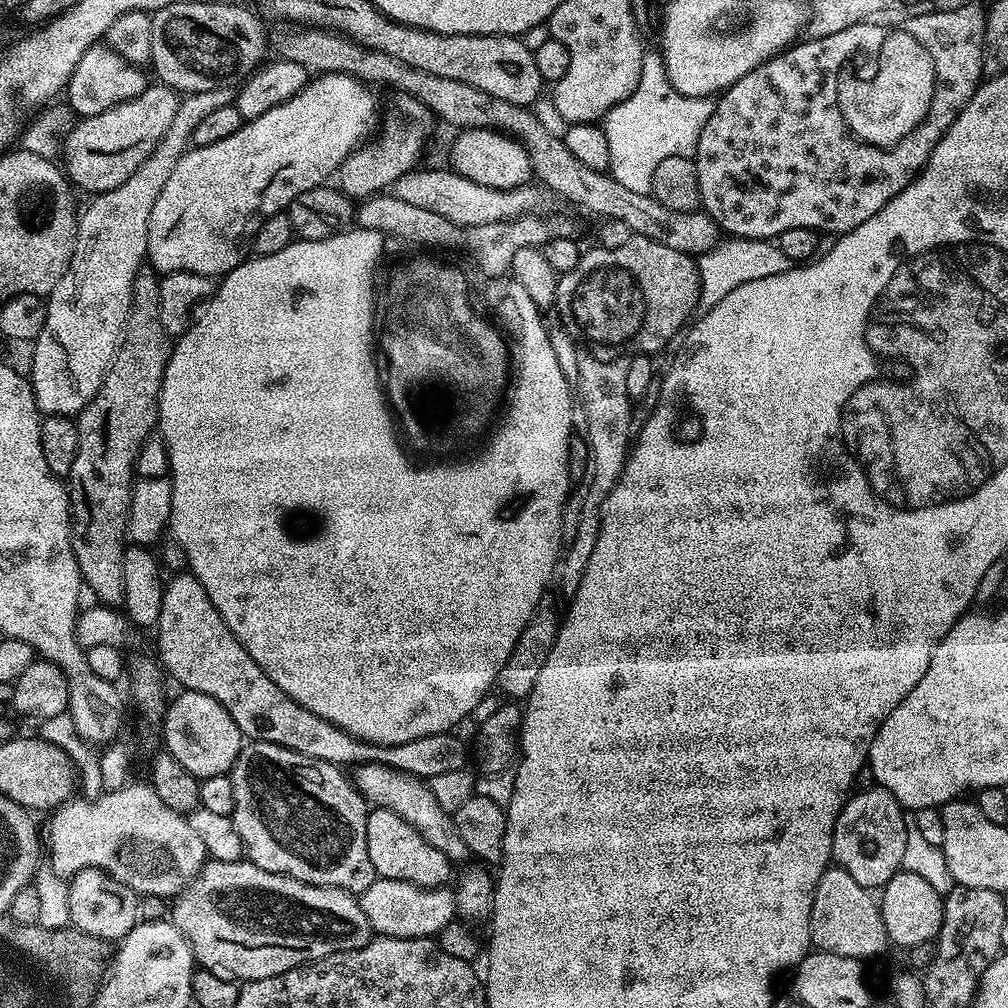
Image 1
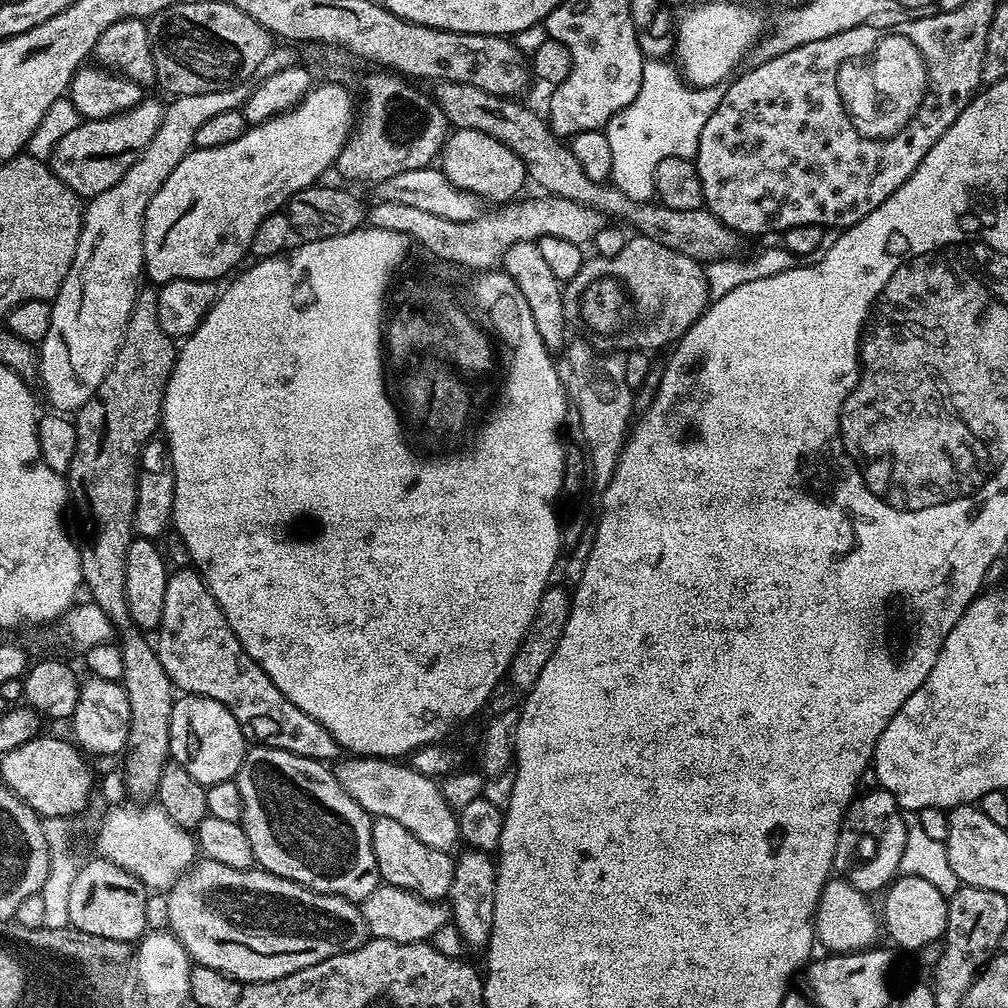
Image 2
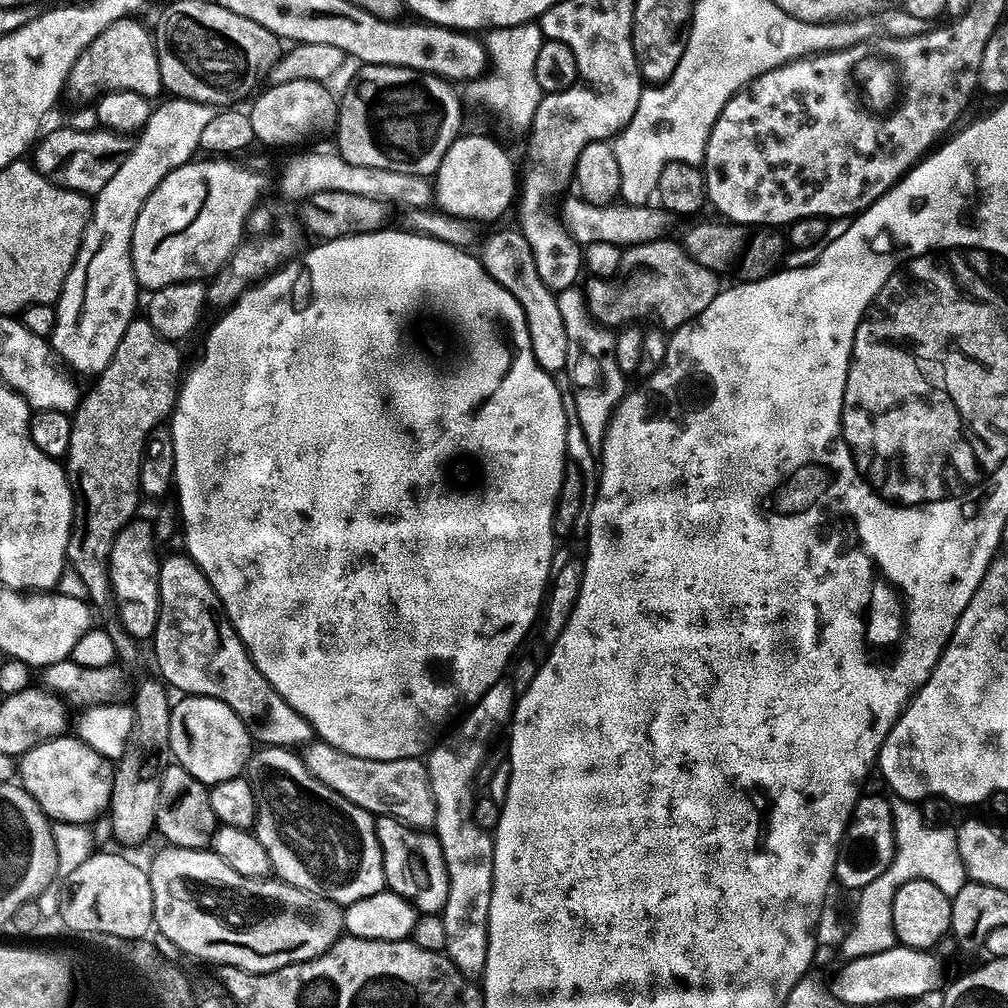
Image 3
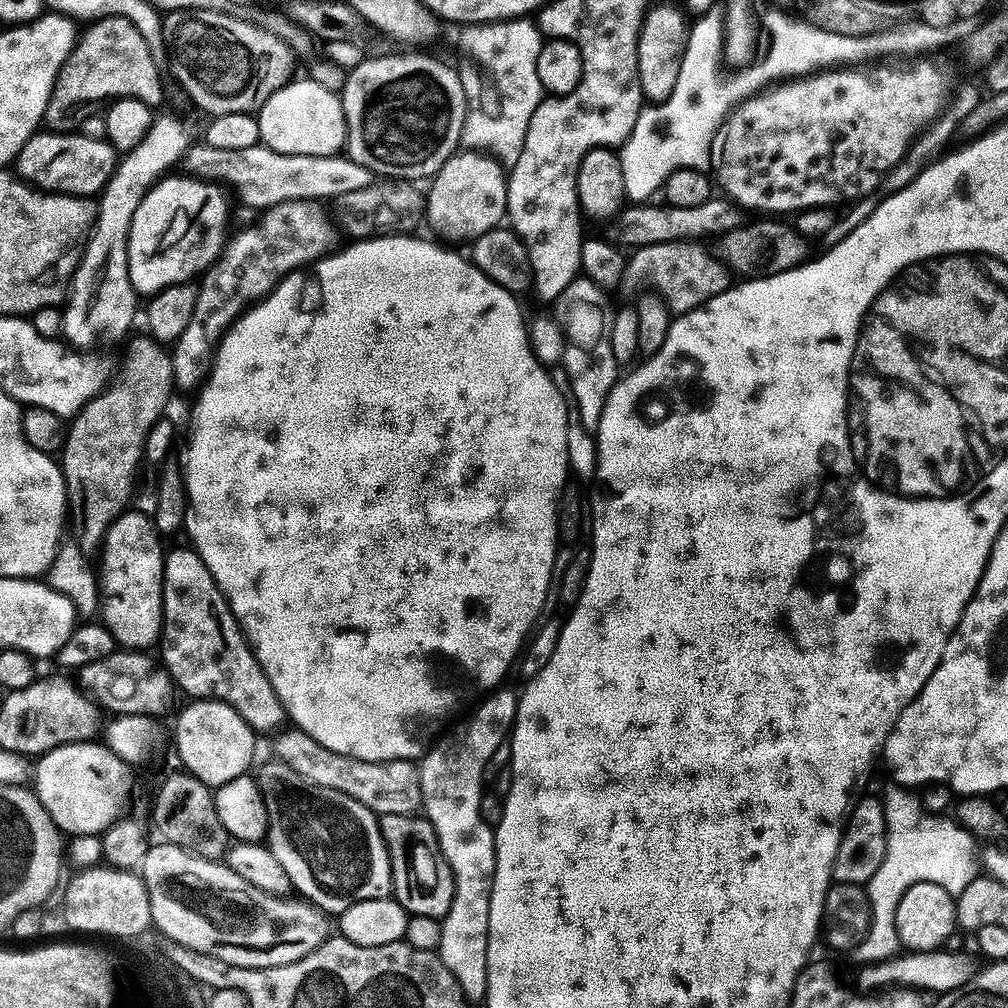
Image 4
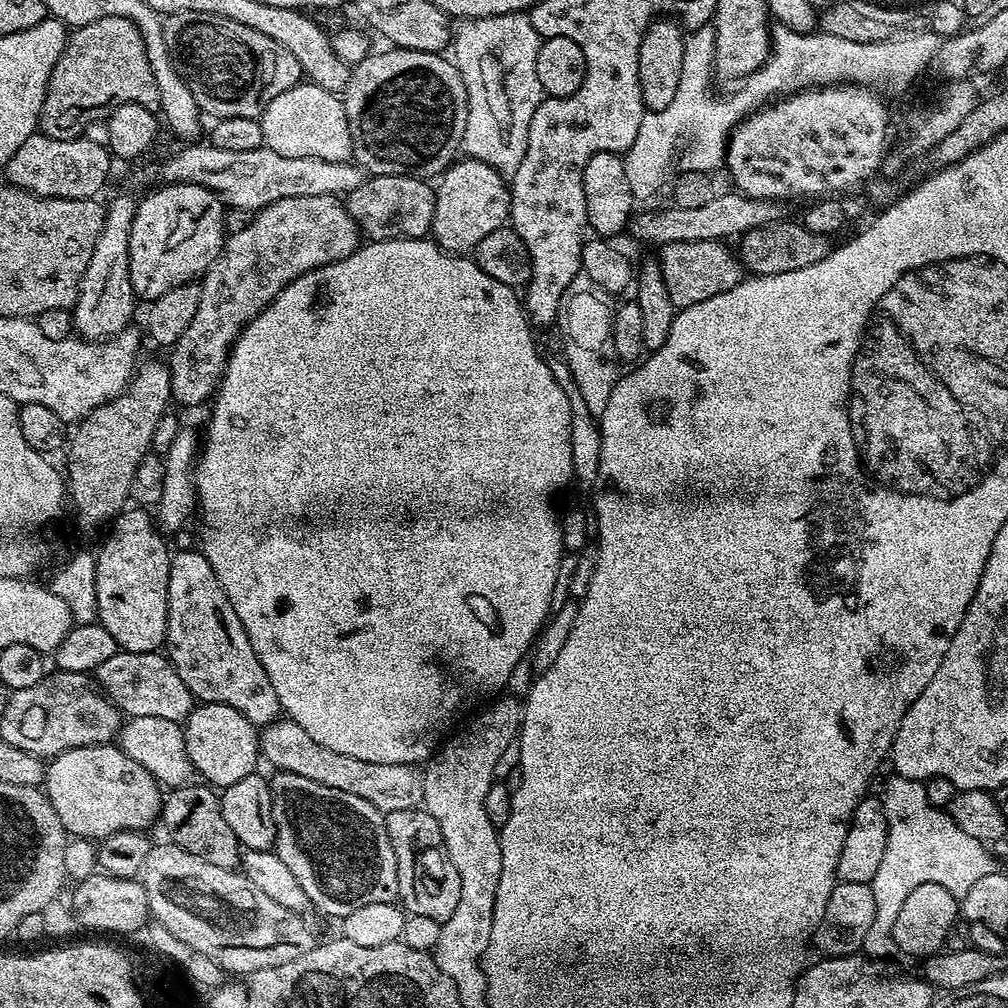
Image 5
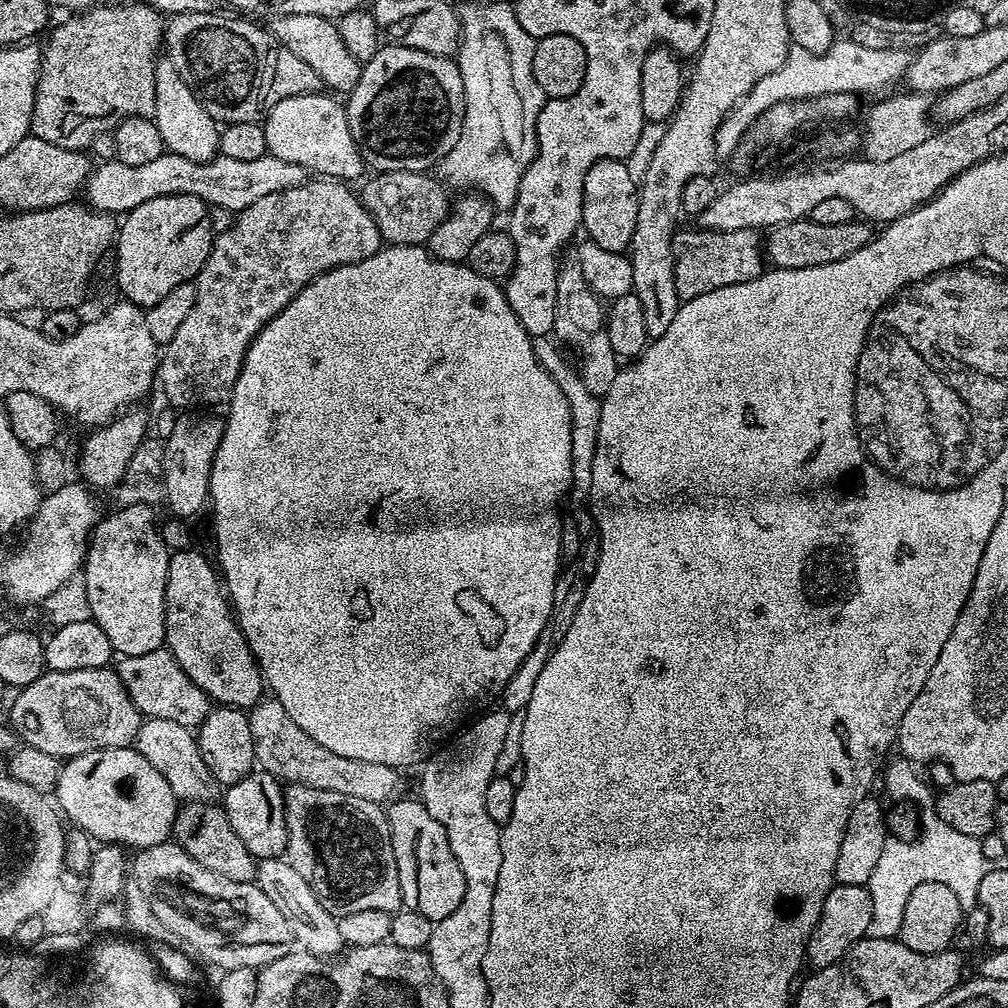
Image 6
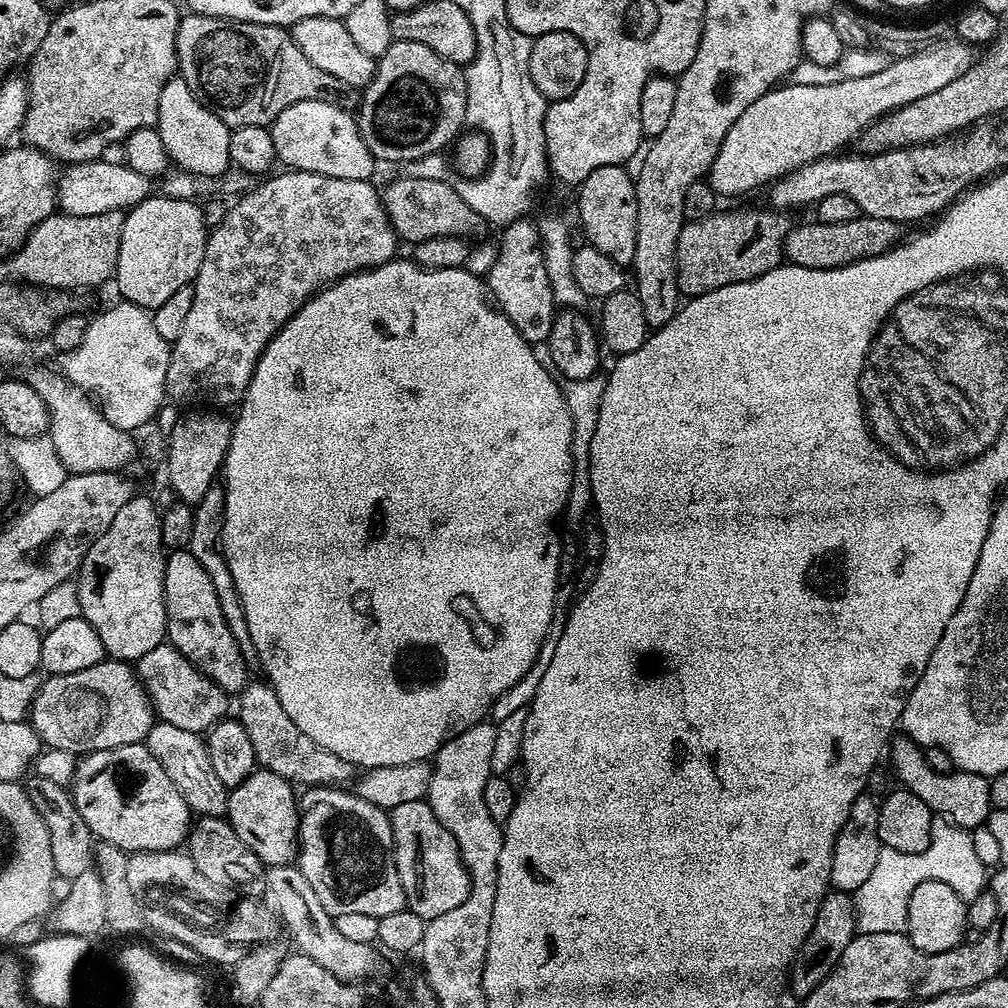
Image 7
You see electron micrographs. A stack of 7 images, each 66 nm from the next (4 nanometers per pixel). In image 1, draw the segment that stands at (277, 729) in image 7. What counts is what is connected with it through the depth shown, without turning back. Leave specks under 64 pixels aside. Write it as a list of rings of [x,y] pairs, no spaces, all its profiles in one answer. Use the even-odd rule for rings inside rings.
[[[365,764],[362,772],[364,772],[362,795],[369,805],[386,808],[405,818],[426,838],[426,842],[442,850],[454,866],[460,866],[473,859],[472,852],[460,840],[455,830],[453,817],[441,808],[430,788],[419,777],[407,775],[394,767],[381,764]]]

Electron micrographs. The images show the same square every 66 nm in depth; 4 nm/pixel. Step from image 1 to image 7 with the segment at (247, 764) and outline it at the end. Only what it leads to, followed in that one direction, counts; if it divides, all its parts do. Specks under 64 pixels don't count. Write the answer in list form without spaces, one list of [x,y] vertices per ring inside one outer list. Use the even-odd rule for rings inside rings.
[[[312,786],[299,797],[300,839],[298,841],[298,867],[310,882],[318,902],[333,918],[342,914],[370,914],[374,917],[405,911],[406,894],[398,878],[396,854],[392,847],[392,822],[383,808],[366,802],[355,791],[340,786]]]

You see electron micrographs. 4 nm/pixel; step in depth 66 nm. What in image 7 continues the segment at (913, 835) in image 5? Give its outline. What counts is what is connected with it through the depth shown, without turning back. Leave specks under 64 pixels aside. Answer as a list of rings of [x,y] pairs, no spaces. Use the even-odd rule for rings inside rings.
[[[944,818],[933,819],[930,846],[926,846],[926,850],[921,852],[899,852],[893,848],[881,847],[878,854],[878,863],[874,865],[874,871],[871,872],[870,878],[866,878],[866,882],[862,882],[862,886],[858,886],[858,890],[854,894],[854,900],[856,900],[854,915],[857,933],[886,934],[887,932],[904,932],[908,922],[910,894],[914,894],[915,888],[922,886],[922,882],[930,882],[931,880],[946,882],[966,902],[978,898],[978,894],[985,891],[986,888],[986,870],[982,866],[982,862],[978,862],[971,831],[958,828]]]

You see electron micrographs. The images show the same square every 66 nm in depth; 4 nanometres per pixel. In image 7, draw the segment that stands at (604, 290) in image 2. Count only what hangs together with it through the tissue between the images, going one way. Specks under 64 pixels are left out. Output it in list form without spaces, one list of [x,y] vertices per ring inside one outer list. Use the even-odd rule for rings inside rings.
[[[736,208],[733,212],[717,210],[701,220],[690,220],[678,234],[678,250],[676,251],[676,284],[681,293],[689,297],[699,296],[710,288],[721,288],[747,280],[757,280],[770,270],[781,267],[784,260],[784,240],[790,231],[787,215],[765,208]]]

